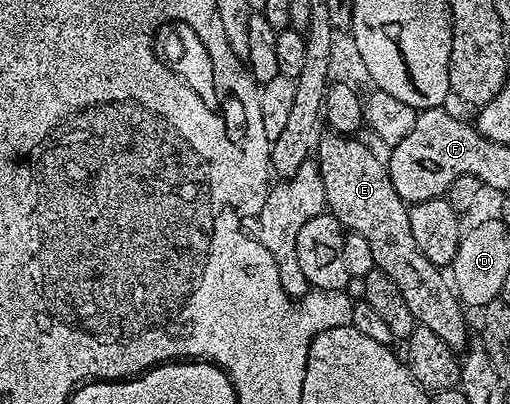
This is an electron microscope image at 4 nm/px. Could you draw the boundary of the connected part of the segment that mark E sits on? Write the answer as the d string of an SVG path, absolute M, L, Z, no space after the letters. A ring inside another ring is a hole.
M328 132L326 135L320 136L317 146L317 160L319 163L319 170L321 171L321 179L325 183L325 195L327 196L327 209L333 216L343 224L344 230L362 235L363 238L369 243L369 248L373 250L373 263L377 269L385 271L385 275L389 275L389 279L393 279L393 283L397 283L397 288L401 291L401 295L405 295L405 304L409 306L409 311L413 311L416 322L425 327L429 327L429 331L433 331L433 335L439 336L441 339L445 339L445 343L449 343L449 347L452 351L459 355L466 350L469 344L469 338L467 338L467 317L464 306L461 304L459 297L456 294L456 290L453 288L452 282L443 278L444 270L440 266L429 263L429 259L425 259L425 255L421 255L421 247L417 247L417 239L413 239L413 230L409 228L409 205L401 199L401 195L397 195L397 187L393 187L393 179L387 174L387 167L384 158L379 158L373 150L367 145L362 145L361 142L355 141L359 139L352 139L347 135L340 135L333 132Z

